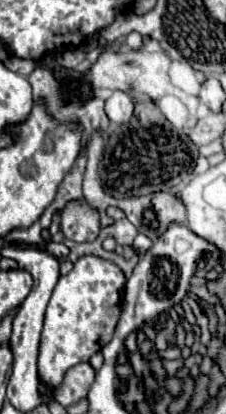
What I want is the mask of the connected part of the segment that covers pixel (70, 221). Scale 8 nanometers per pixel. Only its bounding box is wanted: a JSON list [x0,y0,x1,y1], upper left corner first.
[61,201,99,241]

